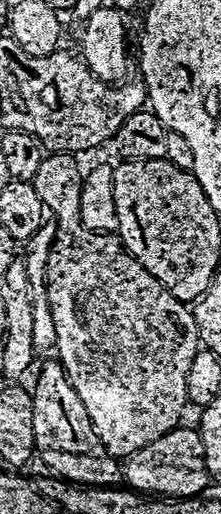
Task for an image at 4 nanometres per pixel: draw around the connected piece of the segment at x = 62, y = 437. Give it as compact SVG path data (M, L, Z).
M49 361L53 362L47 363L41 371L36 371L37 383L31 386L35 412L36 453L45 461L44 469L56 477L66 478L68 482L83 486L118 485L123 478L123 470L118 459L110 454L101 442L79 392L75 392L60 361Z

